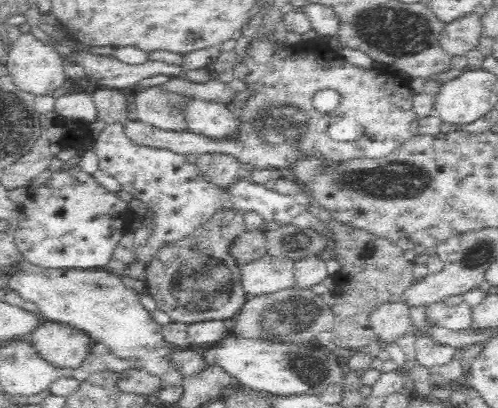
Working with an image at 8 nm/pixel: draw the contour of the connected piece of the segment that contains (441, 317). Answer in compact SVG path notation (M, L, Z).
M464 301L460 304L434 302L426 307L426 316L440 327L452 330L470 329L470 306Z

